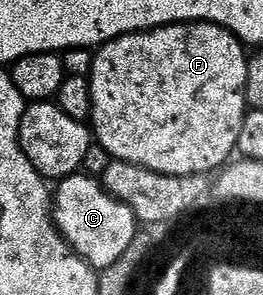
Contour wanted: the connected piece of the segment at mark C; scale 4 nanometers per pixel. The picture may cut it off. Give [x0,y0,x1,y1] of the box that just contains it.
[51,173,139,271]

